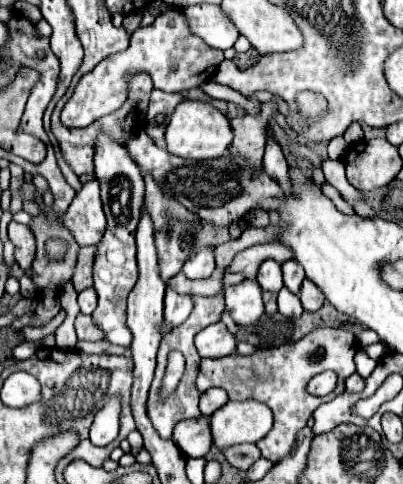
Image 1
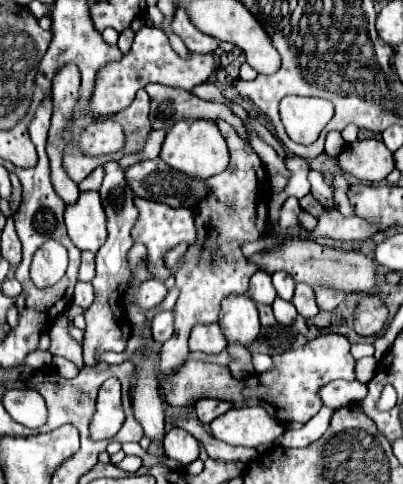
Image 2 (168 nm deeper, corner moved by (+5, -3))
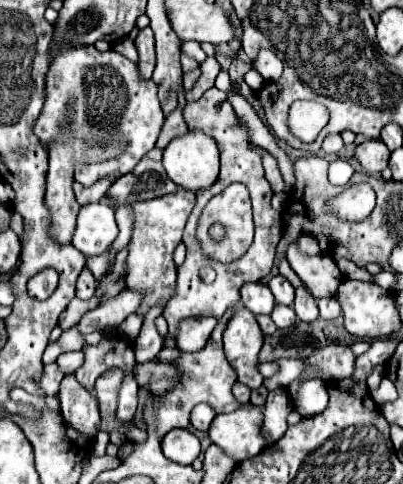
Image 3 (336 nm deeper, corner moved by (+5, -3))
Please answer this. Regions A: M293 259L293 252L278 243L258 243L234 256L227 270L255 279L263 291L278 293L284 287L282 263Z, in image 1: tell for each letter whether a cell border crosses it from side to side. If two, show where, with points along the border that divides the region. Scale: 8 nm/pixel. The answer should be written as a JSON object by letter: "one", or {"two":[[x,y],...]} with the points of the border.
{"A":{"two":[[281,263],[276,259],[268,257],[258,267],[255,278]]}}

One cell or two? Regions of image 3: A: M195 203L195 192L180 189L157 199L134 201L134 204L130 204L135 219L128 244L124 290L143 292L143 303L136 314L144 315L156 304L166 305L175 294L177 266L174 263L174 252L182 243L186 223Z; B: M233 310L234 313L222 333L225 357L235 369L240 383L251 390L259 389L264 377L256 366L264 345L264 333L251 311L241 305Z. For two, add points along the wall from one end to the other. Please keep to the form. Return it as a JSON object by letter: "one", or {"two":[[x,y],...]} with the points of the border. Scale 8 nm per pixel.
{"A":"one","B":"one"}

